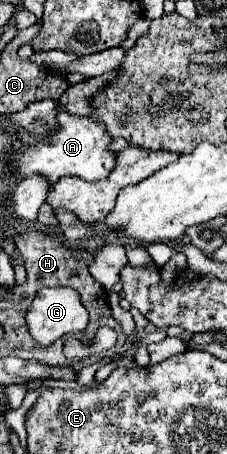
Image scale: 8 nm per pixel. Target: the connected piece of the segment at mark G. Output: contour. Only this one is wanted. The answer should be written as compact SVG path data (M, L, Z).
M41 288L27 312L27 324L33 338L43 346L53 344L55 340L63 338L65 334L85 332L87 328L87 314L79 300L79 294L73 288Z

